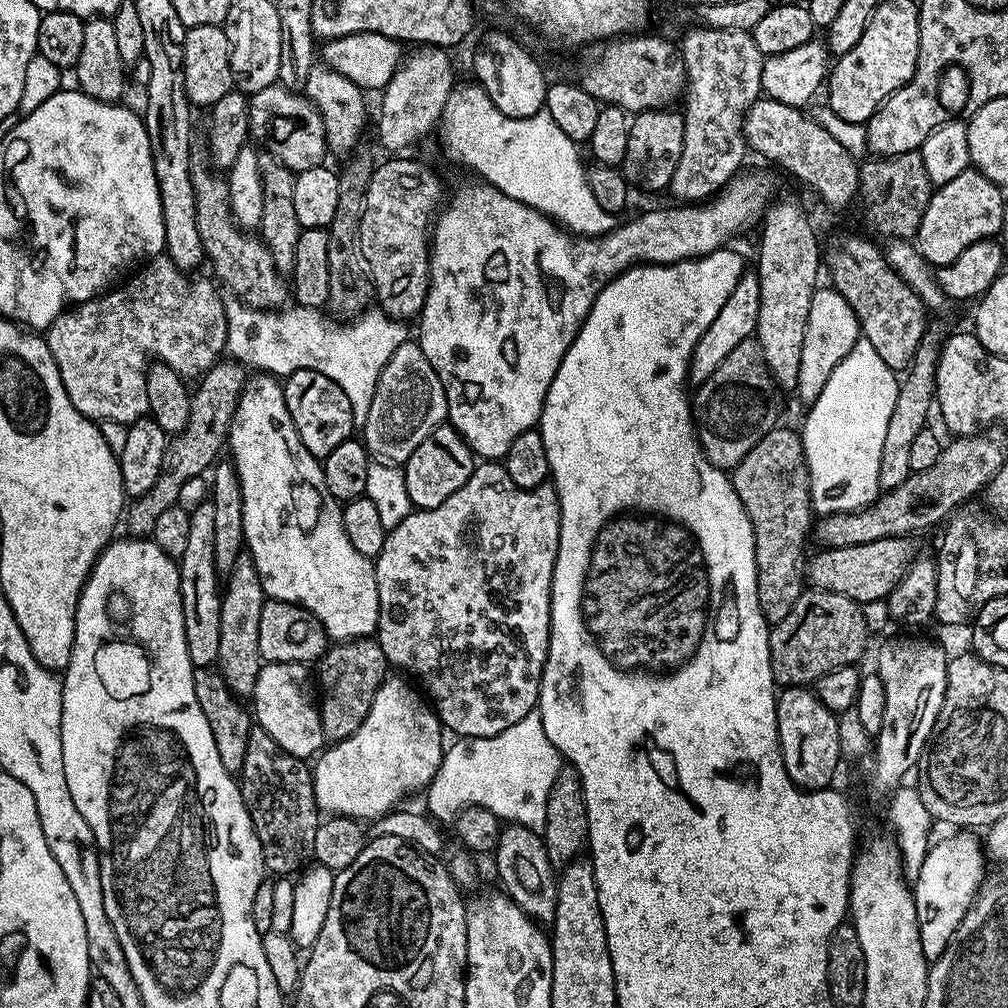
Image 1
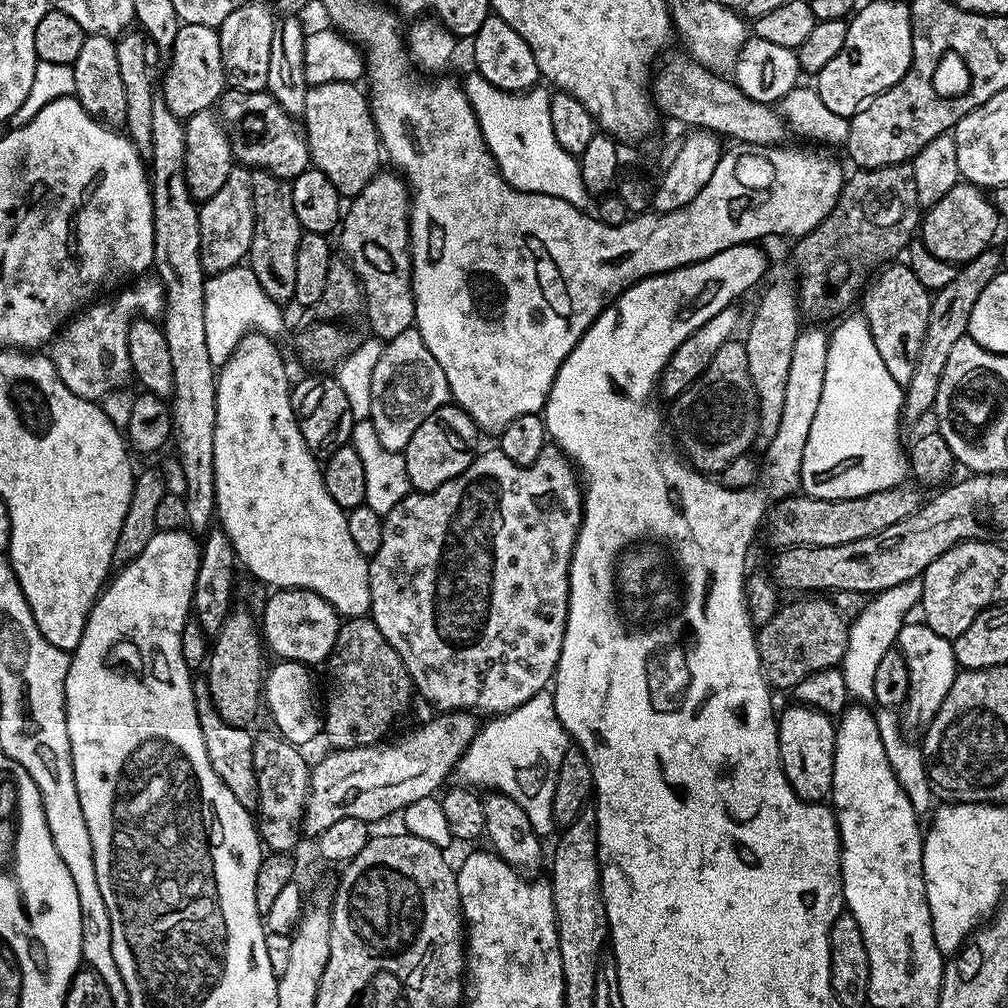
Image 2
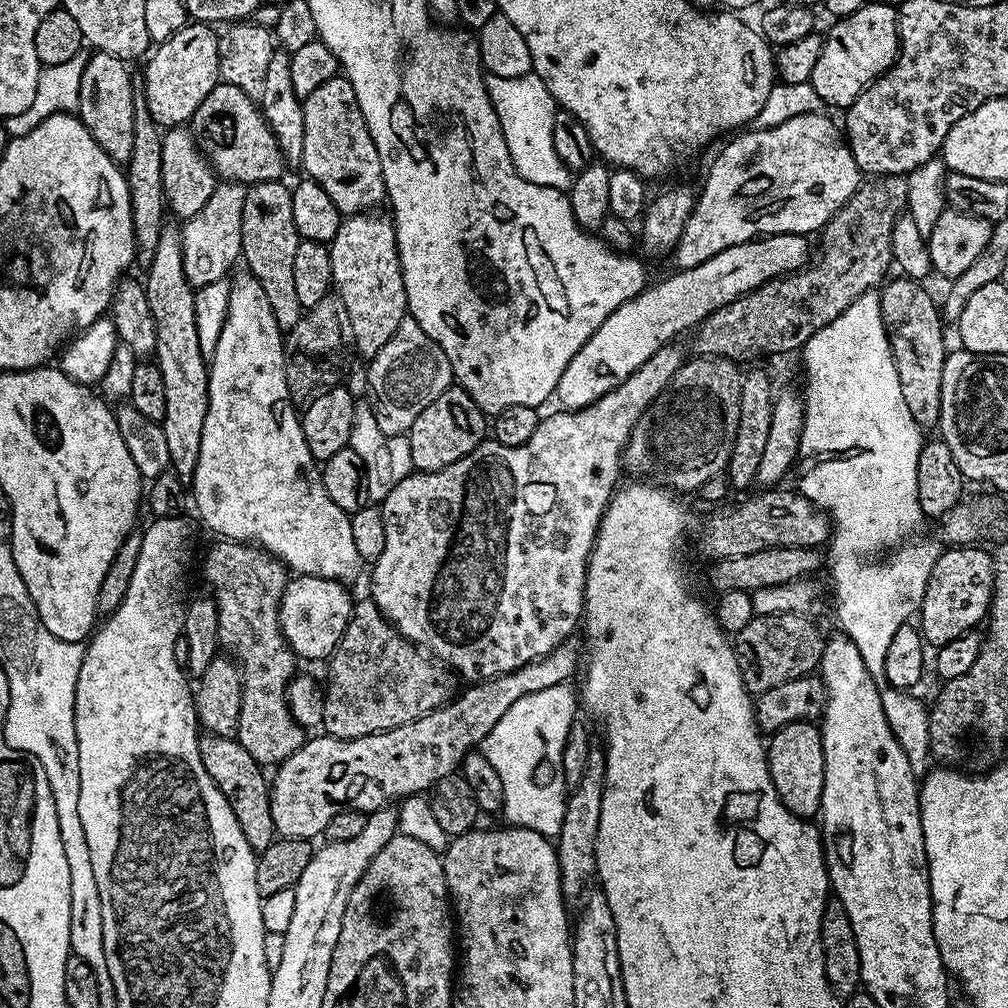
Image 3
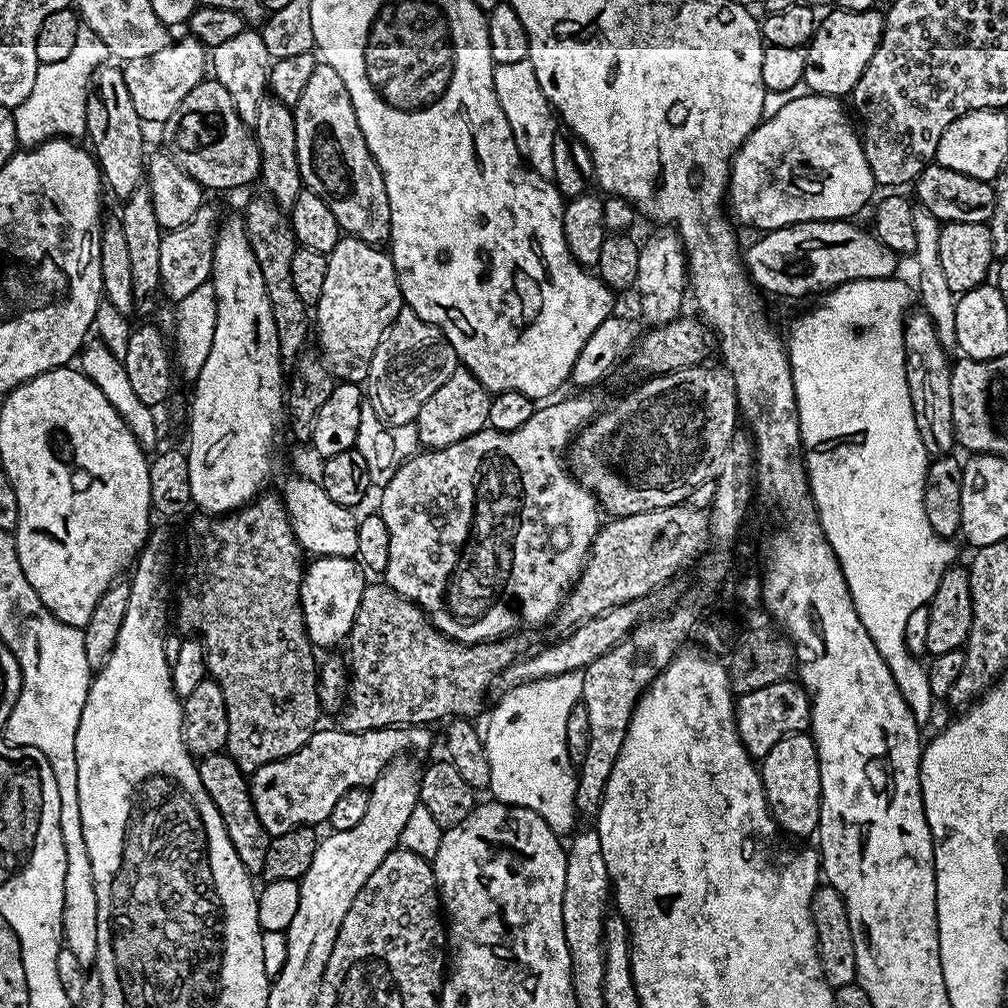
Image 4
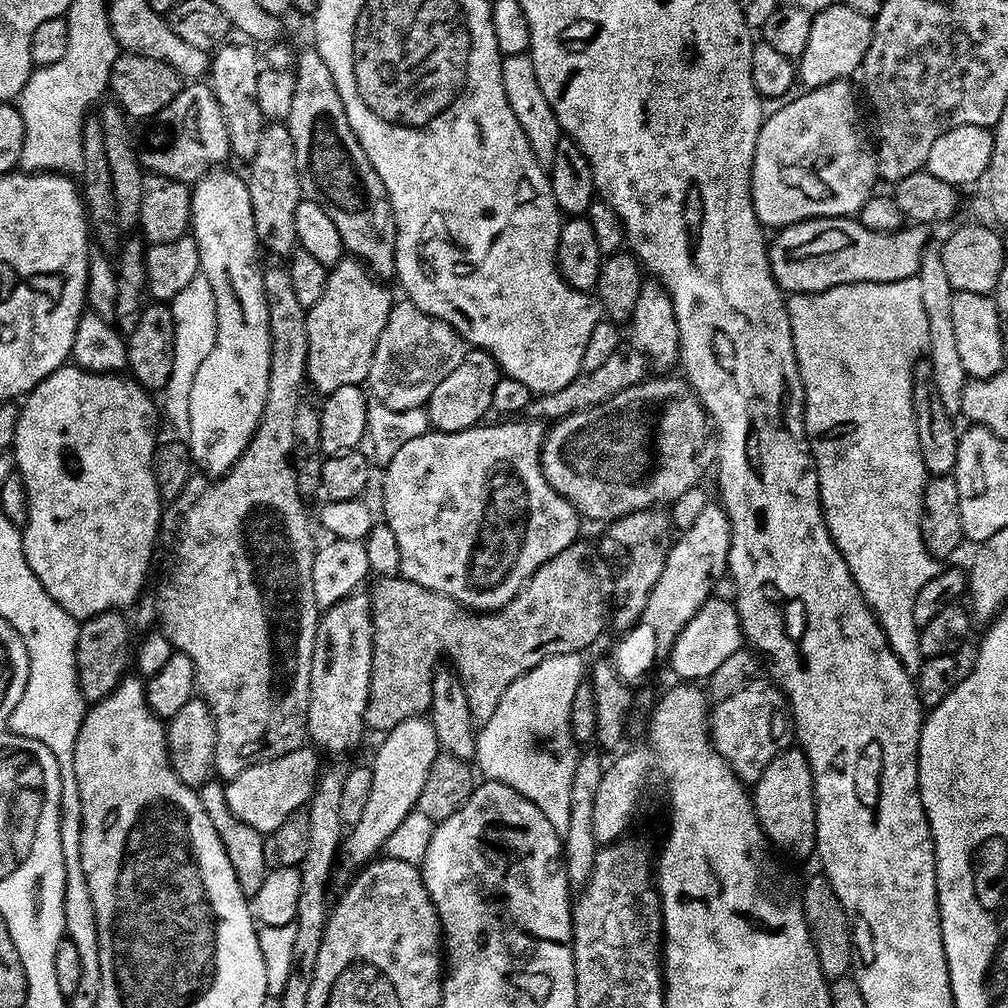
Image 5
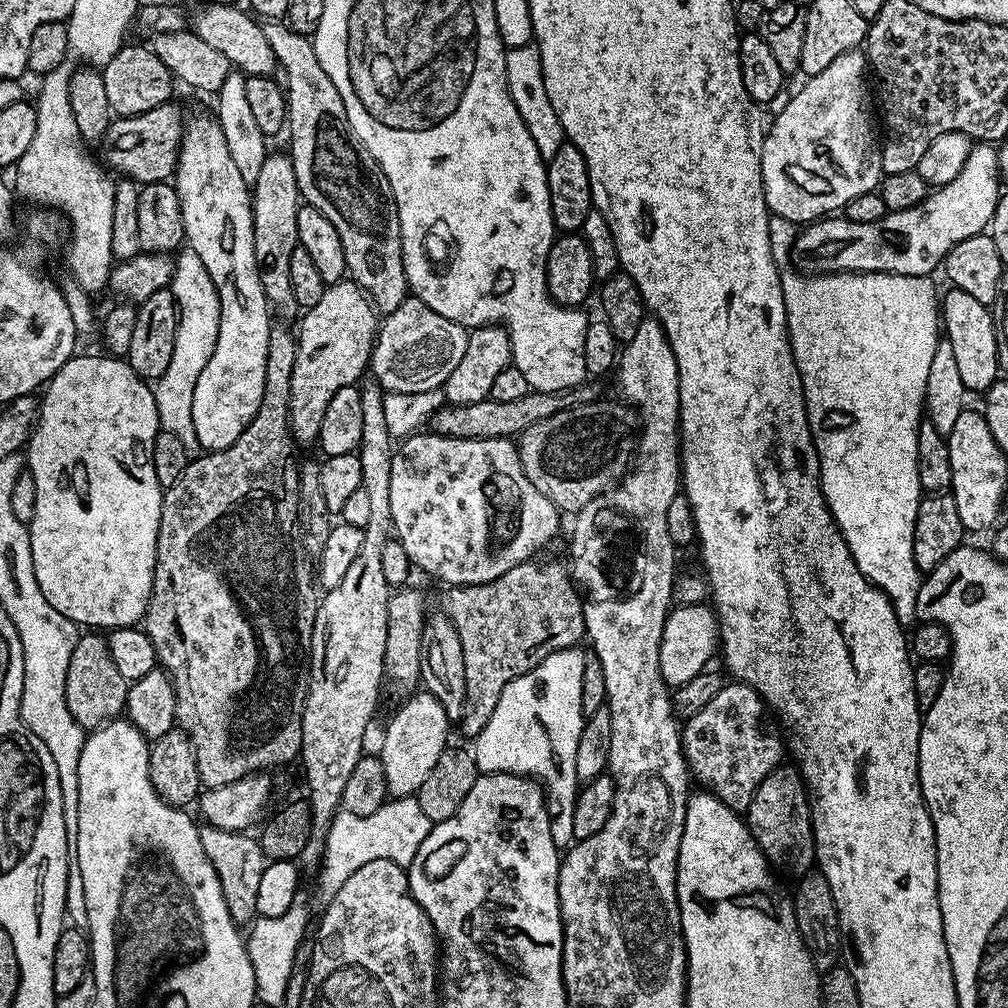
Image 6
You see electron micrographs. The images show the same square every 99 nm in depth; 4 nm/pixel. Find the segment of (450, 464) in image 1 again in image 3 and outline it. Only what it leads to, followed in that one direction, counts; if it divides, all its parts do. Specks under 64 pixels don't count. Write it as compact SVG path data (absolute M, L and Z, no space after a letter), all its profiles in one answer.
M453 386L447 388L418 418L414 418L412 429L406 433L410 442L410 458L412 466L418 472L433 472L442 470L450 466L450 462L456 462L470 450L474 450L486 439L486 433L489 431L490 424L486 419L486 414L470 398L470 394L465 388Z

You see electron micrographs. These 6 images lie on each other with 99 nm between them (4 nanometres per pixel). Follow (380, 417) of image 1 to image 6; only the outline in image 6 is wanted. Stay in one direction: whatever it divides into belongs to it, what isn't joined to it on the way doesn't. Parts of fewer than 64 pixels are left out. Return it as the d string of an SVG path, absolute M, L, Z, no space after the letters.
M409 294L398 310L383 317L372 346L370 372L384 392L418 394L418 390L443 389L454 366L466 354L468 332L461 324L434 314L426 302Z

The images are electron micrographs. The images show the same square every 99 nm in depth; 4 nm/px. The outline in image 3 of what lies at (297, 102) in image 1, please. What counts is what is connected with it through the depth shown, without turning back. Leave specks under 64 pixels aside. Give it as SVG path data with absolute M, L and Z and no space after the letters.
M217 82L214 90L202 98L202 106L194 110L190 127L204 159L221 181L247 186L278 180L285 175L284 155L257 101L238 90L238 86Z

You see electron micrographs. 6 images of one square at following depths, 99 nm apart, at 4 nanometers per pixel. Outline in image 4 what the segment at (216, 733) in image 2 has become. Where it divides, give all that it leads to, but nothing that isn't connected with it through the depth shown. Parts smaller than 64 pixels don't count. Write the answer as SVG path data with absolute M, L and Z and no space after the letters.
M227 751L215 752L199 761L200 777L206 794L218 806L218 814L222 814L222 822L226 826L226 834L230 834L230 842L234 842L234 850L238 850L238 858L242 858L242 866L246 866L249 874L263 873L266 866L266 850L272 837L268 835L266 826L258 822L258 814L254 810L252 790L249 777L234 762Z

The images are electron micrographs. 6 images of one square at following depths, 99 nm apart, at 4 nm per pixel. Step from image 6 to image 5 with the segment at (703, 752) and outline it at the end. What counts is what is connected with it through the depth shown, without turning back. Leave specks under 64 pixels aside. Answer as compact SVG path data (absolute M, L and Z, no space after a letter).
M768 678L751 680L742 690L730 694L730 698L715 701L710 708L708 727L712 745L745 786L754 786L762 778L762 770L789 747L794 736L788 698Z

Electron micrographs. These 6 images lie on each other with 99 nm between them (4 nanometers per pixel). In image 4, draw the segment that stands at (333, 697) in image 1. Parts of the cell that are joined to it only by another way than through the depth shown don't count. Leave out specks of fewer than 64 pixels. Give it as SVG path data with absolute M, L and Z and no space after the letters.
M365 583L362 602L358 602L358 614L354 614L354 626L346 641L346 667L350 675L346 707L339 717L339 727L346 732L365 732L401 726L432 726L435 720L443 721L445 718L476 718L484 708L488 691L493 691L502 672L518 659L515 639L460 644L449 636L443 636L414 601L407 600L387 583L379 583Z

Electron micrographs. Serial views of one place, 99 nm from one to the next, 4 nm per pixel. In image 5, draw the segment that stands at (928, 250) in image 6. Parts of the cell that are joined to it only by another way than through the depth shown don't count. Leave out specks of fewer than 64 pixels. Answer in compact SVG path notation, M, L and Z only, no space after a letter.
M816 216L779 229L768 245L770 270L776 285L785 293L825 292L843 284L881 284L898 282L917 275L925 248L929 247L929 229L905 226L897 232L879 232L846 216Z

